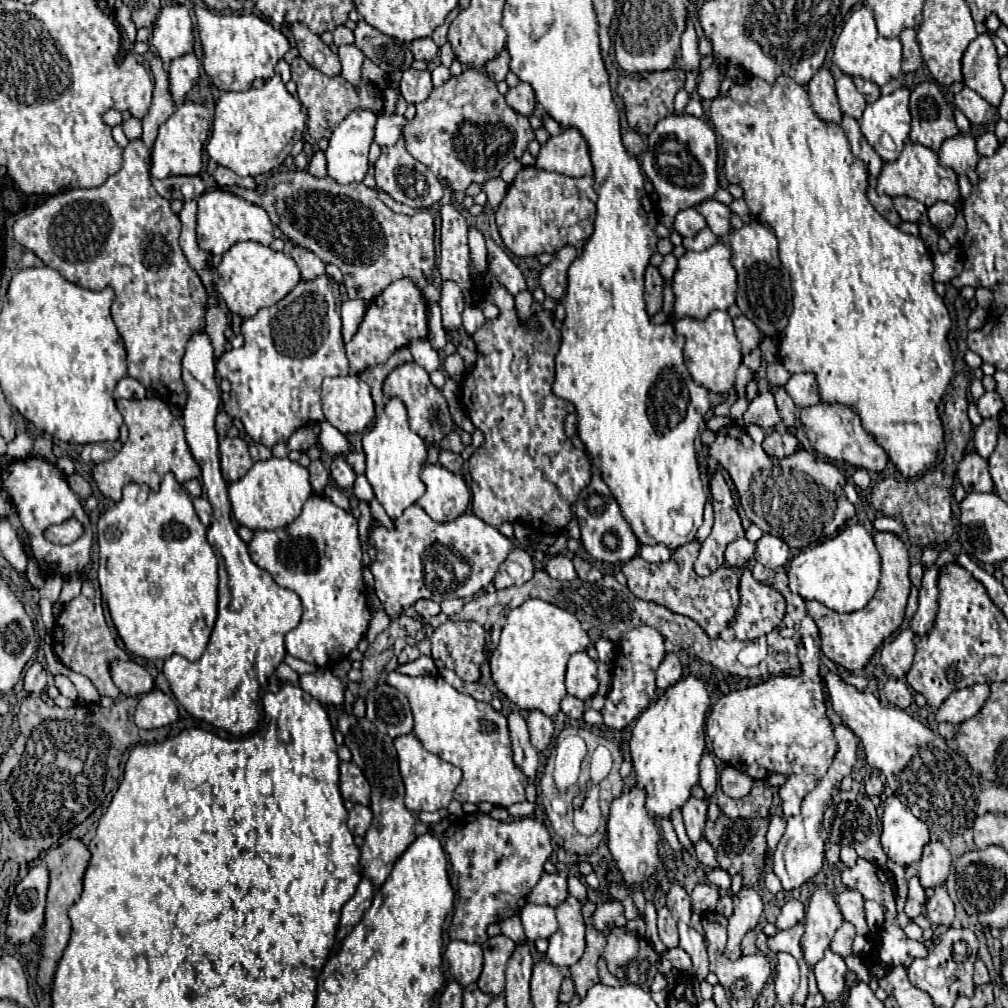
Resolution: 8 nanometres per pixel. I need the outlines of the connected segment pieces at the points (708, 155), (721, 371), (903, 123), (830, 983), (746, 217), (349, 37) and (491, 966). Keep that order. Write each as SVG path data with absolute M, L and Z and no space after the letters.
M688 113L682 115L668 115L666 119L658 121L656 129L648 135L648 149L642 153L642 171L652 181L656 193L660 195L660 223L672 229L674 215L686 207L696 207L704 199L712 199L718 191L718 143L714 131L708 127L706 121L696 119Z
M712 311L704 321L690 317L676 319L674 329L678 335L684 335L686 339L684 361L694 383L700 383L710 393L718 393L718 395L728 393L734 387L736 369L740 365L740 343L734 335L732 317L726 311Z
M896 89L894 93L880 97L878 101L866 105L866 111L860 119L862 135L884 161L896 159L904 148L904 141L908 139L912 127L908 95L908 89Z
M830 949L826 951L824 959L814 965L814 975L816 975L818 991L824 995L826 1003L836 1001L840 997L840 993L844 991L846 971L848 969L846 969L844 959L838 957L836 953L832 953Z
M734 199L734 201L730 203L730 209L732 209L736 215L740 215L744 223L750 223L750 221L752 221L752 217L750 217L750 209L748 209L748 205L746 205L744 199Z
M340 25L334 29L334 43L340 47L340 45L350 45L354 43L354 33L346 27L346 25Z
M506 935L490 937L484 949L484 969L478 979L478 989L488 993L488 995L500 995L504 991L504 971L506 971L506 961L514 951L514 941Z

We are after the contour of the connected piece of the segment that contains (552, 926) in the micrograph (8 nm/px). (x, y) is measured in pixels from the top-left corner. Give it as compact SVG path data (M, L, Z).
M526 903L524 909L520 911L524 933L528 941L536 939L550 939L558 931L558 921L556 921L556 911L548 905L534 905Z

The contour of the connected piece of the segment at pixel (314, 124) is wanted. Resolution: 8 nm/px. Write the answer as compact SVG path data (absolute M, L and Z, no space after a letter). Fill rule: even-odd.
M296 57L290 65L292 65L292 79L298 85L298 99L300 99L302 107L306 107L306 111L308 111L308 133L310 133L310 137L314 141L320 141L322 137L330 137L332 131L336 129L336 125L350 111L368 109L368 111L378 115L384 109L384 93L382 93L382 89L378 89L368 79L362 79L360 87L354 89L354 85L348 83L344 77L340 77L340 75L328 77L328 75L320 73L316 67L310 67L302 57Z

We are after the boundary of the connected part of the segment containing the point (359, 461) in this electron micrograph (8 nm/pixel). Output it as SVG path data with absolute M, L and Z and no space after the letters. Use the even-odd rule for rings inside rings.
M350 451L350 453L346 455L346 459L348 459L348 465L350 465L358 475L364 473L364 469L366 469L366 459L364 459L362 453L358 453L358 451Z

